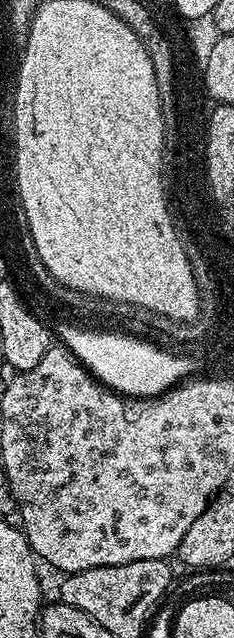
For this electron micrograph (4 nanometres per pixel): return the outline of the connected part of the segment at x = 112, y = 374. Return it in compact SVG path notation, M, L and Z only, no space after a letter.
M63 327L59 333L63 333L59 338L60 344L71 350L101 384L122 396L157 397L187 379L185 371L189 371L191 363L187 363L185 359L175 359L165 353L159 353L147 345L121 337L83 333L71 327Z

